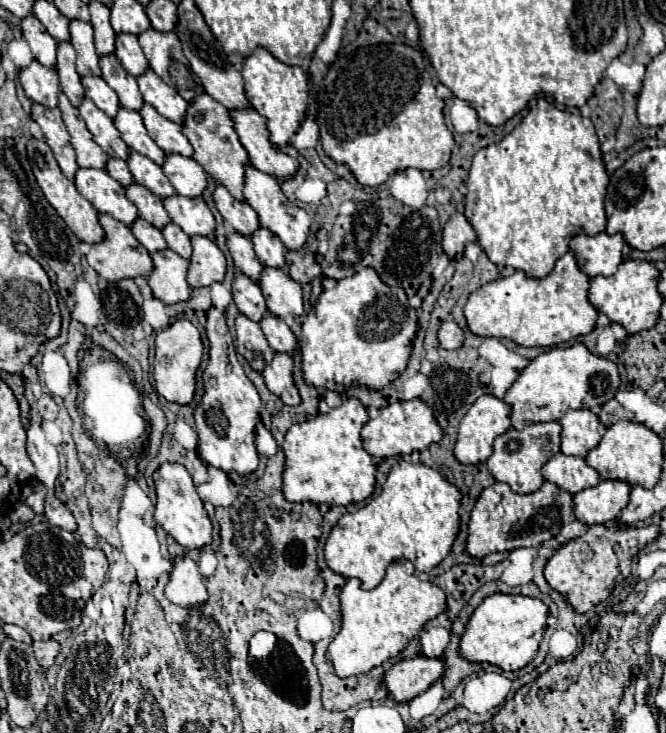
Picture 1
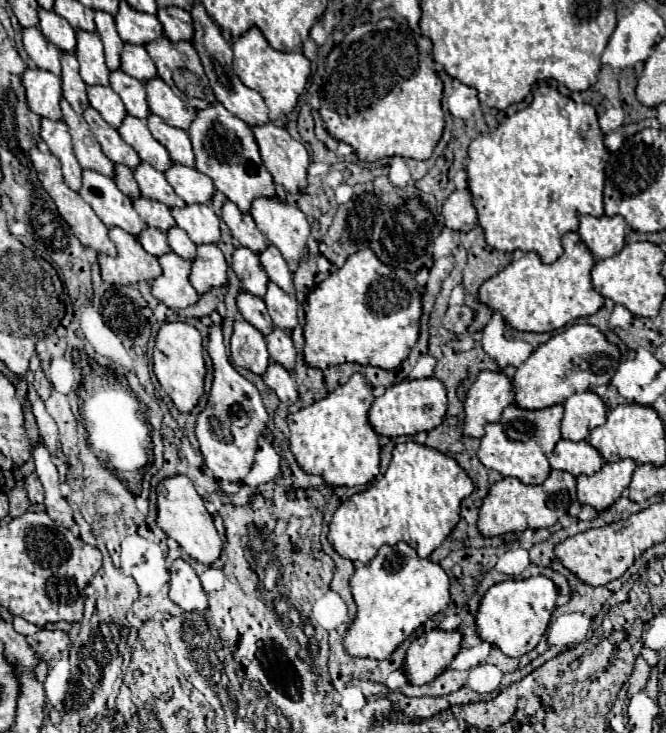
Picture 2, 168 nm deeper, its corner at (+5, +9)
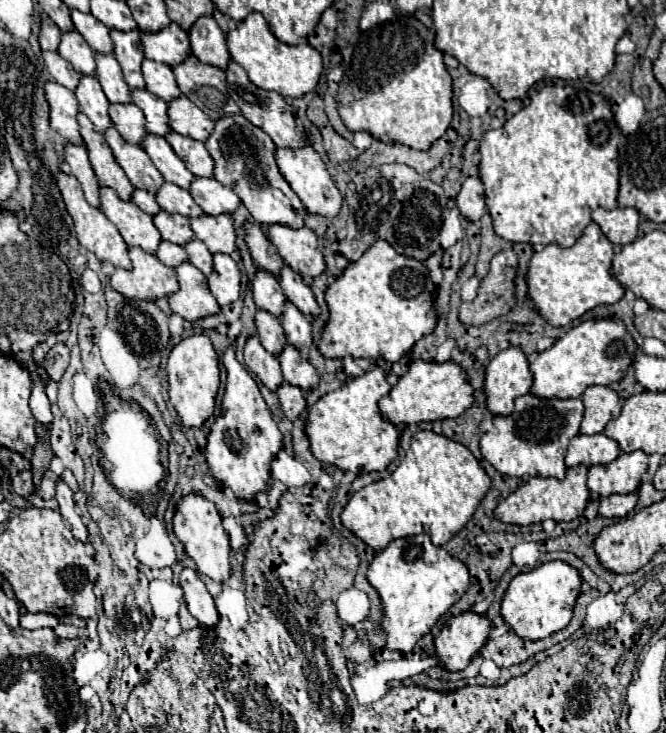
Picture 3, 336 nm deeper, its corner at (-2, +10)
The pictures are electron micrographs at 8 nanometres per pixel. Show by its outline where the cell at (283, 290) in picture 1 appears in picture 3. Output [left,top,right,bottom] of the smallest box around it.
[281,300,311,348]

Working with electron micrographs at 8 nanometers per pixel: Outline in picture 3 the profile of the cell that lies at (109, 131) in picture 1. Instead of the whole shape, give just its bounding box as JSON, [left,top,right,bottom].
[105,126,163,194]

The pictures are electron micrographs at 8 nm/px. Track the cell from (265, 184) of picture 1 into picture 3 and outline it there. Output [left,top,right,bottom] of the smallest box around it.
[269,224,325,278]

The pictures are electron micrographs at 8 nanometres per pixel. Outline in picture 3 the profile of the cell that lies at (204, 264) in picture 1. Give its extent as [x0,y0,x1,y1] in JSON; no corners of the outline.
[207,254,241,306]

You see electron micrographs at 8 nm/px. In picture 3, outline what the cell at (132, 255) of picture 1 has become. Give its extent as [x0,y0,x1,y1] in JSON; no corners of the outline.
[111,246,179,300]

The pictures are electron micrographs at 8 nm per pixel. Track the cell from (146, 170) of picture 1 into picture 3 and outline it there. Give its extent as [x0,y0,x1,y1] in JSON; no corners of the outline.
[157,182,205,216]

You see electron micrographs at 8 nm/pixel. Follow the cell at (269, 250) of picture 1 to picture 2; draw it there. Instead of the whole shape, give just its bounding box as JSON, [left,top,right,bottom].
[260,245,294,295]

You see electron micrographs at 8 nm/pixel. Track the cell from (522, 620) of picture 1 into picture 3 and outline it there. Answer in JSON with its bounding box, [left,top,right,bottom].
[501,560,581,642]

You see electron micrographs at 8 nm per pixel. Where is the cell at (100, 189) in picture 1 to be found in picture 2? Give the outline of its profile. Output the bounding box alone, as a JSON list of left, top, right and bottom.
[80,171,146,237]

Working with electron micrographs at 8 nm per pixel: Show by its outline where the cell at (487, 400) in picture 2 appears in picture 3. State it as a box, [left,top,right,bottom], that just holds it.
[485,348,533,416]

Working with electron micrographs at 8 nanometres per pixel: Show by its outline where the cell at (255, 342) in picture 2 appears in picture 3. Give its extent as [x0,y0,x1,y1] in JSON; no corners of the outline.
[243,334,283,390]

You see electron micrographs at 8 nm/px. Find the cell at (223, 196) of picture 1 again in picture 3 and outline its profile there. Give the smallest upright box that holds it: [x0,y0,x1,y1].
[243,220,283,278]

